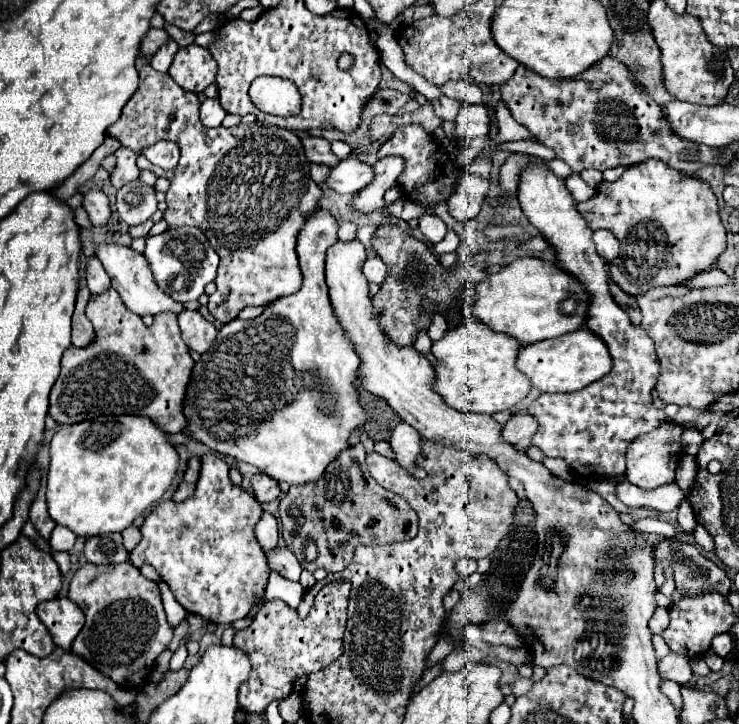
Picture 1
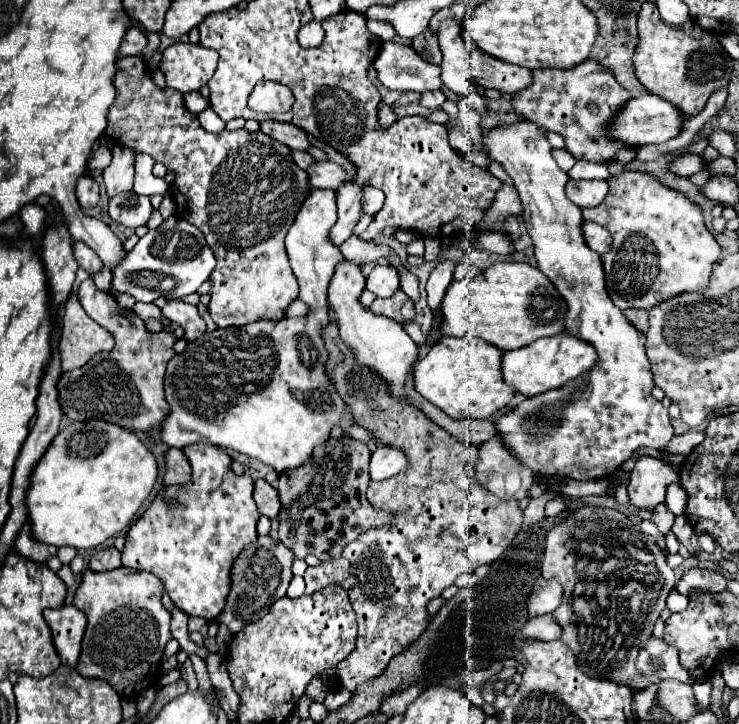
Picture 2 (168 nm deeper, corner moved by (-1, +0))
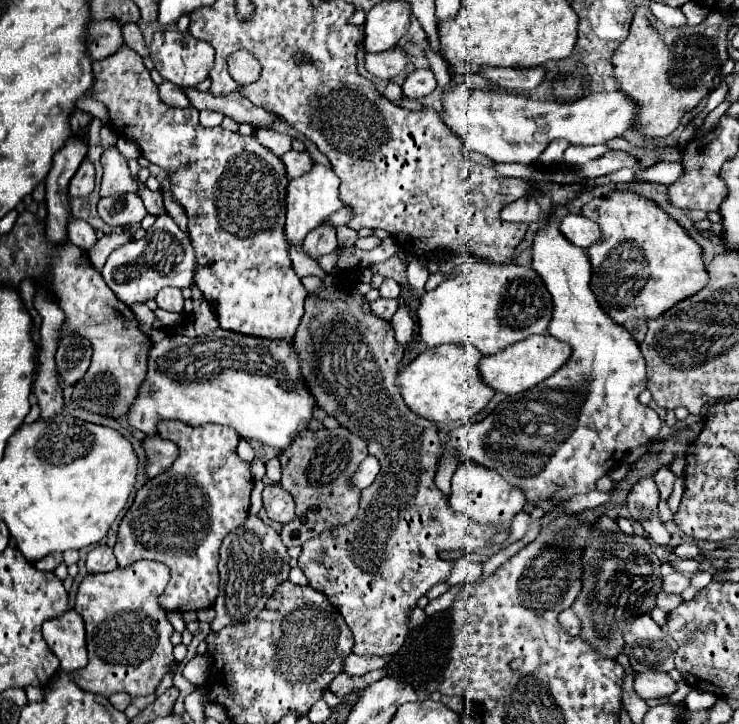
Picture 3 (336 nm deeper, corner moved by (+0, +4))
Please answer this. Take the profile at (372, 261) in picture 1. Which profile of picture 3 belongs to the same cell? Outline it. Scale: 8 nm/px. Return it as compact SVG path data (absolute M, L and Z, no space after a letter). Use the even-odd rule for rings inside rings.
M384 278L382 286L378 290L380 290L380 296L382 298L398 298L398 294L400 294L400 286L392 278Z

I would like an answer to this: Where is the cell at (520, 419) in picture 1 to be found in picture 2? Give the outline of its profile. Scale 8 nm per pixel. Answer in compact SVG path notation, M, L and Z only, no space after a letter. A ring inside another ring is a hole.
M497 436L479 448L477 460L469 464L469 476L501 500L529 498L533 484L529 468L519 464Z

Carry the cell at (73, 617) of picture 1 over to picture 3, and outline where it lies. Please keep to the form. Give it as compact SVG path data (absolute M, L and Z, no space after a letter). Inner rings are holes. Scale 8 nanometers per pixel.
M68 610L62 616L50 618L42 624L44 640L50 650L58 656L60 668L64 672L74 672L84 668L86 660L86 640L84 622L76 610Z

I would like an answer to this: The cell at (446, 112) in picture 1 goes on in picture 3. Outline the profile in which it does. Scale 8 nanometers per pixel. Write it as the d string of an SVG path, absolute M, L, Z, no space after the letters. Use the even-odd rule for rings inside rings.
M416 70L406 78L406 82L402 86L402 92L408 98L420 100L420 98L428 96L434 88L436 88L436 78L434 78L432 70Z

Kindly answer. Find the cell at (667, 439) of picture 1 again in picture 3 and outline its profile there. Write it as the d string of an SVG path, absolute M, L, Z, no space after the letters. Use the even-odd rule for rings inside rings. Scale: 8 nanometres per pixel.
M652 476L640 478L630 494L628 494L628 512L630 516L644 526L644 532L648 538L652 538L656 544L668 544L670 534L664 528L662 520L658 518L658 488Z

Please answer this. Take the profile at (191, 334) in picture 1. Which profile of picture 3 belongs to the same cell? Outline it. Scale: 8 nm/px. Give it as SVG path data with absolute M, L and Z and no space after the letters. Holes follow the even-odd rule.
M162 288L162 292L156 296L156 304L162 310L182 314L184 312L184 296L182 296L182 290L180 288Z

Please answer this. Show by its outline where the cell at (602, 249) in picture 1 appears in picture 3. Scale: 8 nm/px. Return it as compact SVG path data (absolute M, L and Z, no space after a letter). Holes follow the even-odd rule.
M568 214L560 226L568 240L580 248L590 248L600 240L600 226L582 214Z

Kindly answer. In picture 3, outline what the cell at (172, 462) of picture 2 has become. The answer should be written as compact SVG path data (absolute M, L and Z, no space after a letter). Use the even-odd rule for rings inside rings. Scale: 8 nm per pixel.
M146 436L144 450L146 450L146 456L148 456L146 472L148 472L150 478L166 472L174 464L174 460L178 458L176 444L172 444L170 440L164 440L160 436Z

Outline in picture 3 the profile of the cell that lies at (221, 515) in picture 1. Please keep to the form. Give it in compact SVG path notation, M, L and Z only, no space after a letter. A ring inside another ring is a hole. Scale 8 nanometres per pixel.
M160 424L160 436L178 444L178 458L172 468L164 474L150 478L144 488L138 490L134 504L128 508L120 522L118 542L114 546L114 556L120 566L130 566L138 560L156 560L170 568L170 584L160 596L164 610L188 612L210 608L218 596L218 550L226 534L234 532L248 518L250 492L254 478L250 474L250 464L236 456L238 436L232 428L208 426L208 428L188 428L188 424Z

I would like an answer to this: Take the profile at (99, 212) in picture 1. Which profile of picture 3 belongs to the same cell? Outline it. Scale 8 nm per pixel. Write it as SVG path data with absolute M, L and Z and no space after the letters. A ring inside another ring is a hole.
M84 160L70 180L70 196L88 196L94 190L94 166L90 160Z

